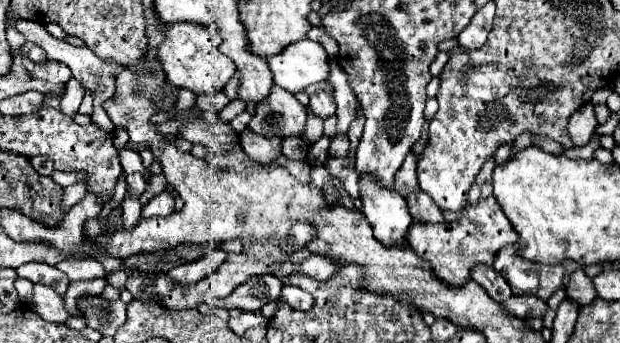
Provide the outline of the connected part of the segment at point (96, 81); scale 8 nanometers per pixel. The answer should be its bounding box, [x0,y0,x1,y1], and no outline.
[16,20,118,133]

